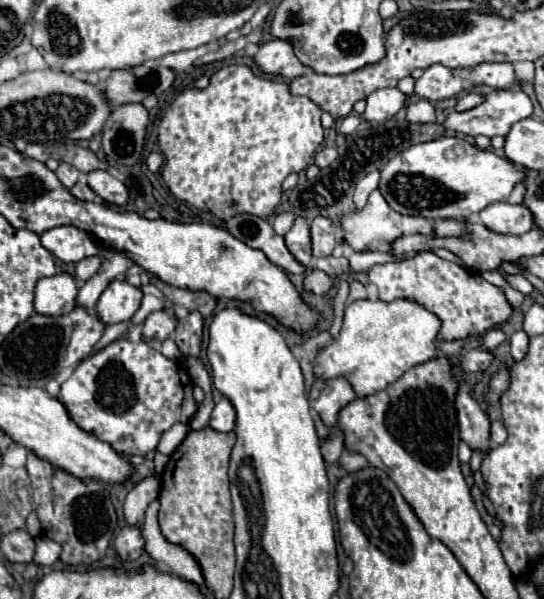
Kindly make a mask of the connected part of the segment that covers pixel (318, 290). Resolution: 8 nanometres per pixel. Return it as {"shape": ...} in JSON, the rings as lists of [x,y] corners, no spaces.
{"shape":[[[310,269],[304,277],[304,289],[306,291],[312,291],[316,295],[324,295],[332,289],[332,279],[324,273],[324,271],[318,271],[318,269]]]}

